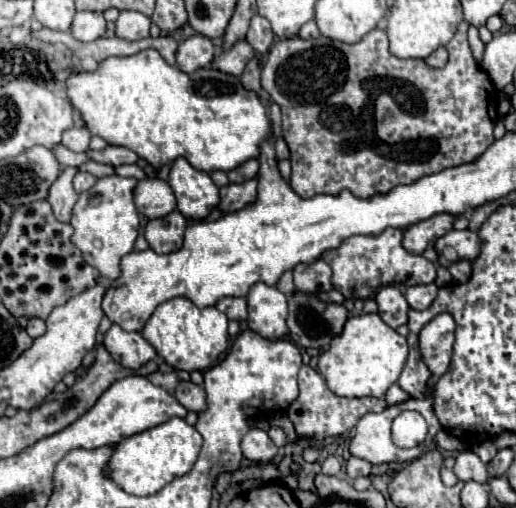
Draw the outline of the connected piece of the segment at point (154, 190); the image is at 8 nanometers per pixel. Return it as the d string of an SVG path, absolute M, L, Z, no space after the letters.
M143 178L133 190L135 206L147 218L163 218L177 208L171 186L161 178Z

